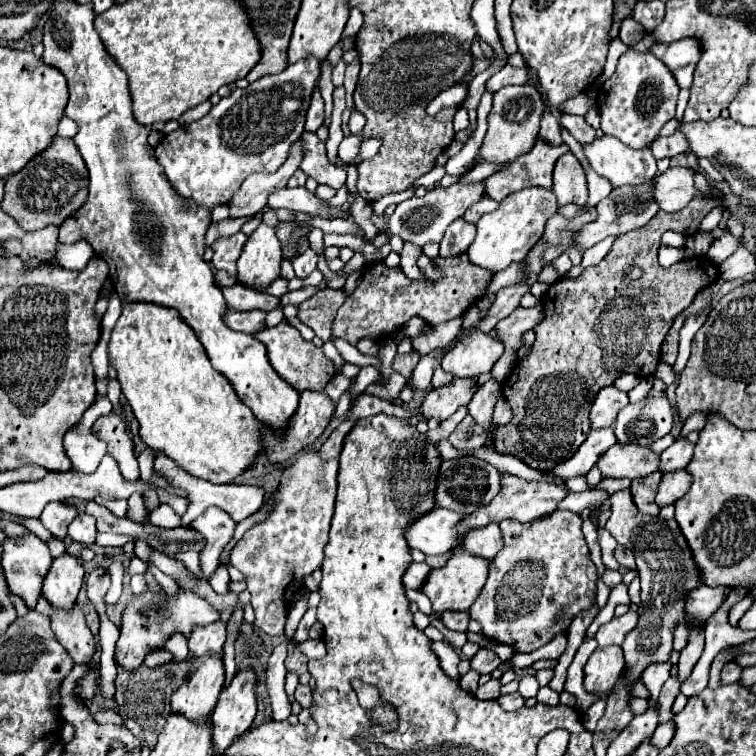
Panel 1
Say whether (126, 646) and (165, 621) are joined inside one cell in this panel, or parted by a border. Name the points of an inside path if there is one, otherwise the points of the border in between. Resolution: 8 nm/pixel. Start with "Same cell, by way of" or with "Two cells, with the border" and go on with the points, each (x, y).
Same cell, by way of (142, 638)

